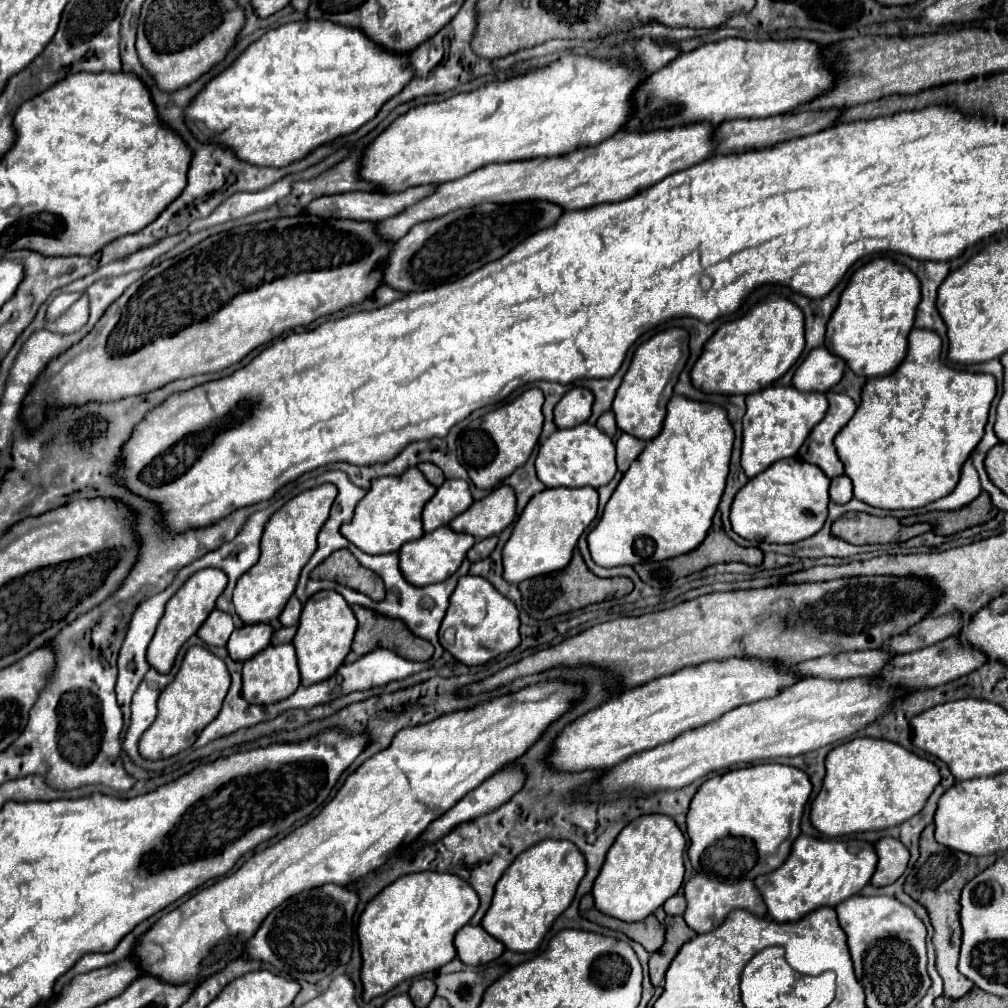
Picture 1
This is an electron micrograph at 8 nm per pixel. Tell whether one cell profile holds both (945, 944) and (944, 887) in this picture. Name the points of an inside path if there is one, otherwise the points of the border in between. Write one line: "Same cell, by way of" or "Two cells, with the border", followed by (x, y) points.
Same cell, by way of (944, 931)

